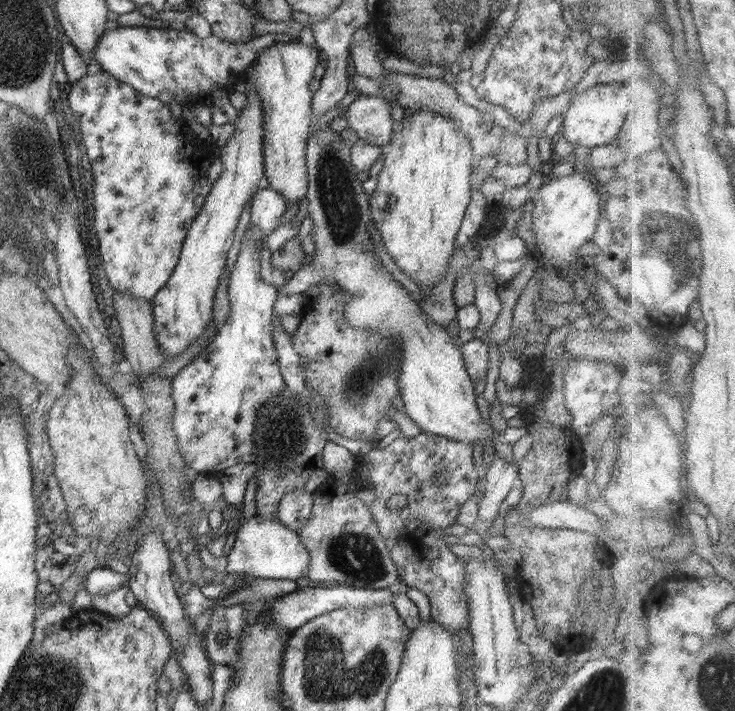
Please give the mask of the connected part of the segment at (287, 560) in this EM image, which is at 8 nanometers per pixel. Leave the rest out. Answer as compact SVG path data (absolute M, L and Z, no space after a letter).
M257 515L231 526L236 534L234 545L228 552L226 572L246 577L274 580L303 580L309 569L309 552L299 534L286 528L277 518L262 520Z

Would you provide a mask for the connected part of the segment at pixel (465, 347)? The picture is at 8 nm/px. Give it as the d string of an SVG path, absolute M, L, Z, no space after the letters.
M471 339L461 343L464 364L467 373L473 380L475 393L480 395L484 392L486 373L489 367L488 345L480 339Z

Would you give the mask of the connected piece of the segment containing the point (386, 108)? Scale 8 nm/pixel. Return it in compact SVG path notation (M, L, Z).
M360 94L348 106L343 117L360 140L381 147L389 144L395 133L396 124L390 113L391 108L390 101L378 95Z

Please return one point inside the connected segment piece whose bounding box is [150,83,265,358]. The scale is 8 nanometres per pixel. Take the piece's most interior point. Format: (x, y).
(182, 309)

